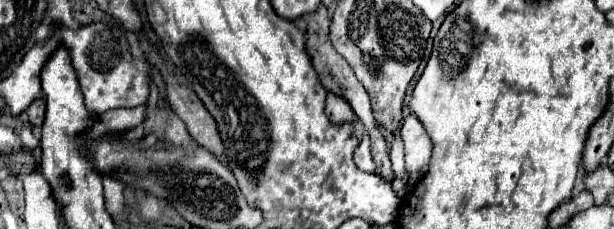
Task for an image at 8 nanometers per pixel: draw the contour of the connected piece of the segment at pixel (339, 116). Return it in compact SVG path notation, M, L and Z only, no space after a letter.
M327 91L325 111L335 123L343 123L347 119L353 123L357 119L357 115L353 115L353 109L349 107L349 103L345 103L345 99L341 99L339 95L333 95L331 91Z

